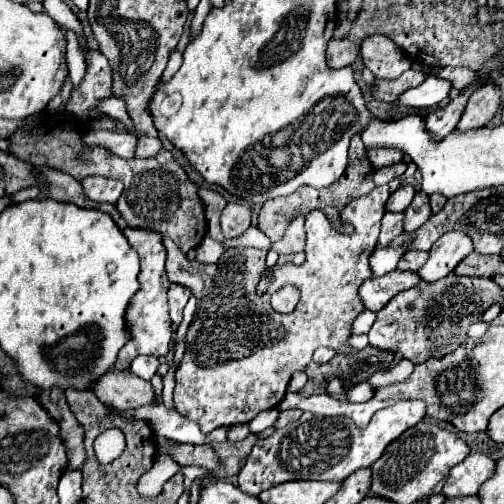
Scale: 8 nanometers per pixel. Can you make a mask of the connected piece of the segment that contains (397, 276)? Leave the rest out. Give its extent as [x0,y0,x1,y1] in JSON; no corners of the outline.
[359,271,419,311]

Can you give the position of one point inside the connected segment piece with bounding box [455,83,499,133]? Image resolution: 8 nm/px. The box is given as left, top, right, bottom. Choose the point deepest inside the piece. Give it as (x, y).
(483, 104)

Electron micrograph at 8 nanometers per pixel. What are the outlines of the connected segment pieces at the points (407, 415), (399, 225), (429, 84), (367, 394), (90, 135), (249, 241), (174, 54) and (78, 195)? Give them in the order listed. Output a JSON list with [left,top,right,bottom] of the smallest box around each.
[[237,401,425,497],[377,213,403,247],[395,75,453,107],[347,383,373,403],[83,131,137,159],[223,227,271,249],[161,49,183,83],[41,167,129,229]]

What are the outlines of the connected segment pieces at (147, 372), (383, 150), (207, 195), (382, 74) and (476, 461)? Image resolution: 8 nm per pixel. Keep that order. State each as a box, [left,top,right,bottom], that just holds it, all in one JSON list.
[[129,355,159,381],[365,147,405,169],[199,189,227,241],[361,35,411,79],[441,453,495,499]]

